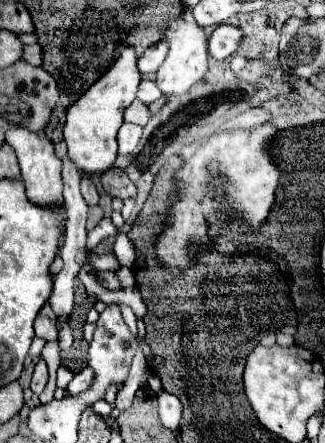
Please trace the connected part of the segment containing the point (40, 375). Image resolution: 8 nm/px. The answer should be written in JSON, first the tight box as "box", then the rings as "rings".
{"box":[30,357,48,395],"rings":[[[40,357],[40,361],[34,367],[34,375],[32,375],[32,385],[30,385],[32,393],[40,395],[46,387],[46,381],[48,381],[48,367],[46,367],[46,361]]]}

